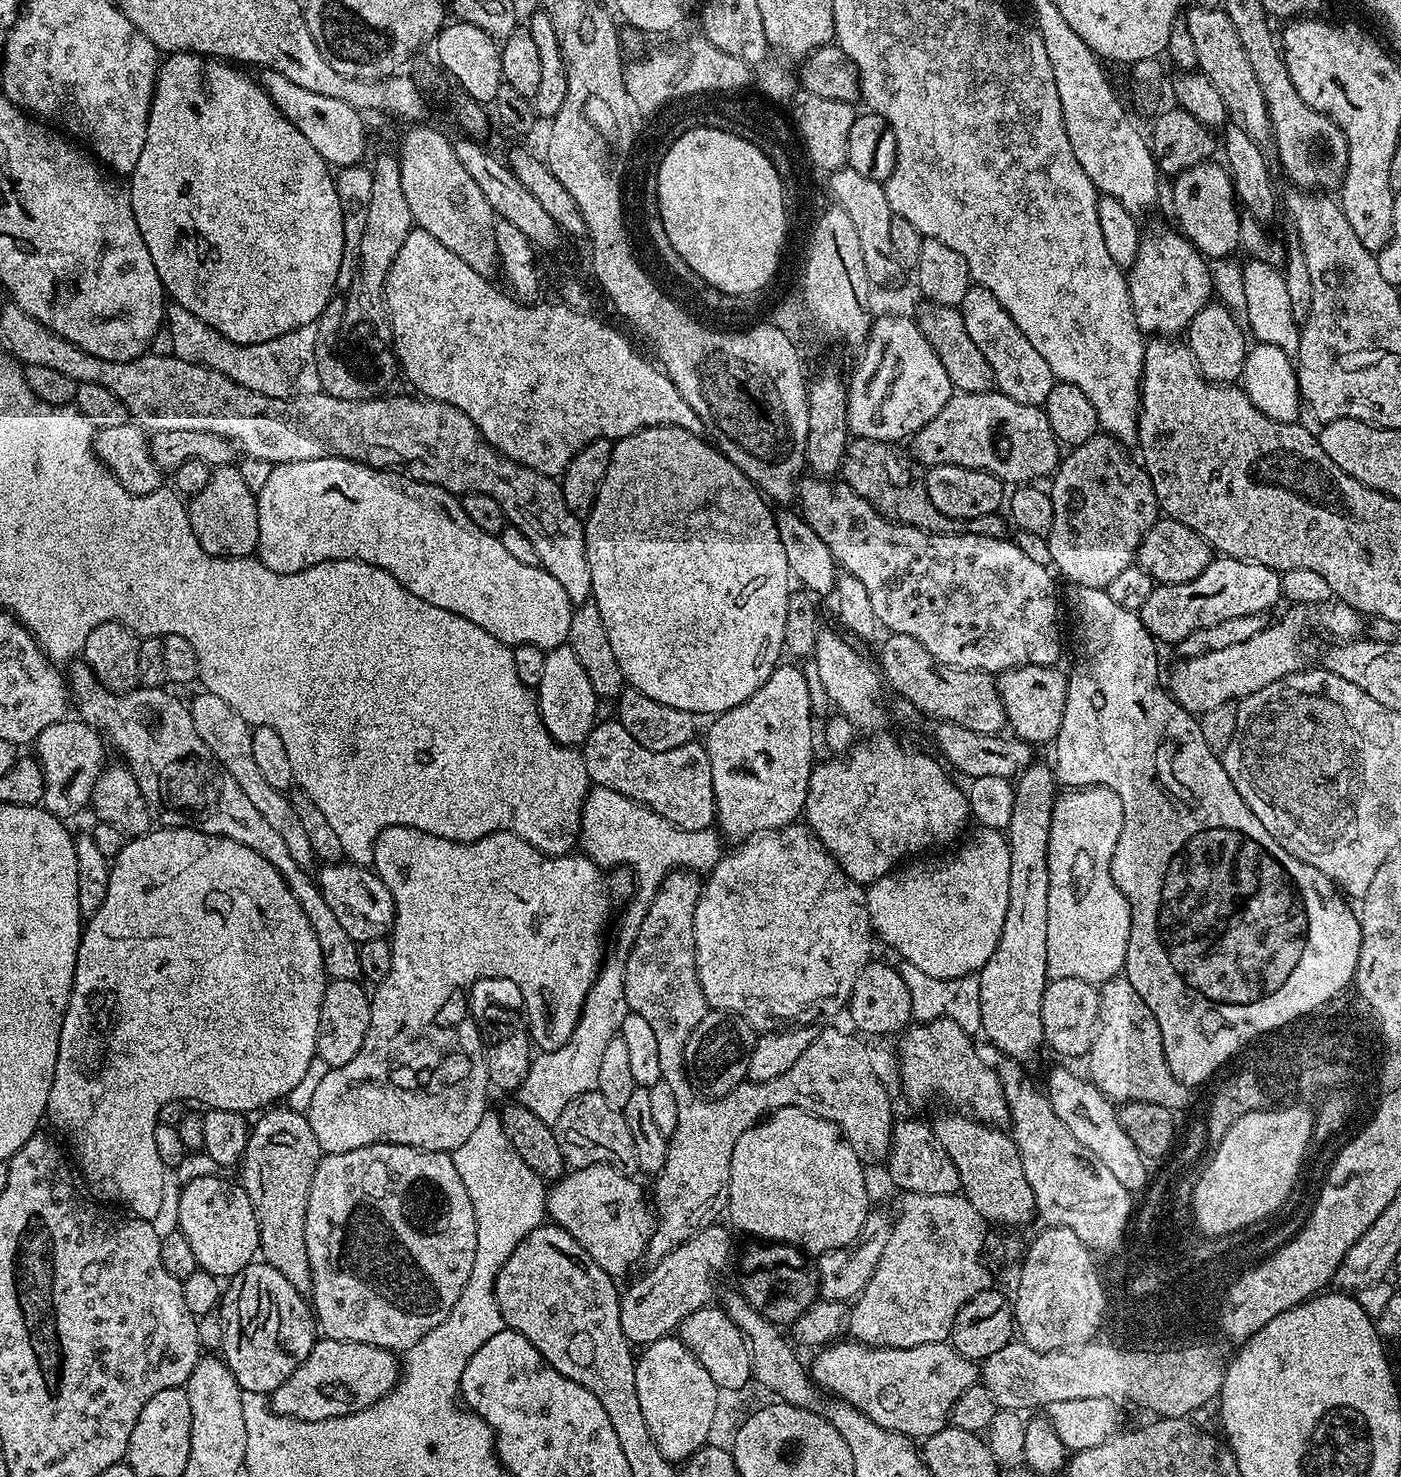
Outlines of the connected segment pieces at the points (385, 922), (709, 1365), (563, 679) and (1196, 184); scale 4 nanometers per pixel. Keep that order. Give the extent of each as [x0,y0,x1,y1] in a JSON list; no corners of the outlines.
[[318,862,396,945],[678,1306,752,1392],[536,644,600,747],[1171,162,1241,258]]

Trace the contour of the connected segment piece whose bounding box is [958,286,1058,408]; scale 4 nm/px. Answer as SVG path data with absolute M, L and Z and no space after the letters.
M969 286L966 290L966 298L958 306L962 314L962 322L966 322L966 334L974 341L974 346L982 350L982 358L990 362L992 373L996 379L995 387L1003 396L1014 398L1014 402L1022 402L1026 406L1041 407L1050 398L1050 390L1058 383L1055 376L1052 375L1050 365L1034 346L1014 326L1014 318L1006 314L1006 310L994 298L990 290L979 286Z

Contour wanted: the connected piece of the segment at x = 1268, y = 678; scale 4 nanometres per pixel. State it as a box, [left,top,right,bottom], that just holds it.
[1170,606,1308,714]

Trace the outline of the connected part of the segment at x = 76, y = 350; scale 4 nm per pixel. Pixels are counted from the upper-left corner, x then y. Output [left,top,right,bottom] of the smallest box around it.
[2,310,592,605]

